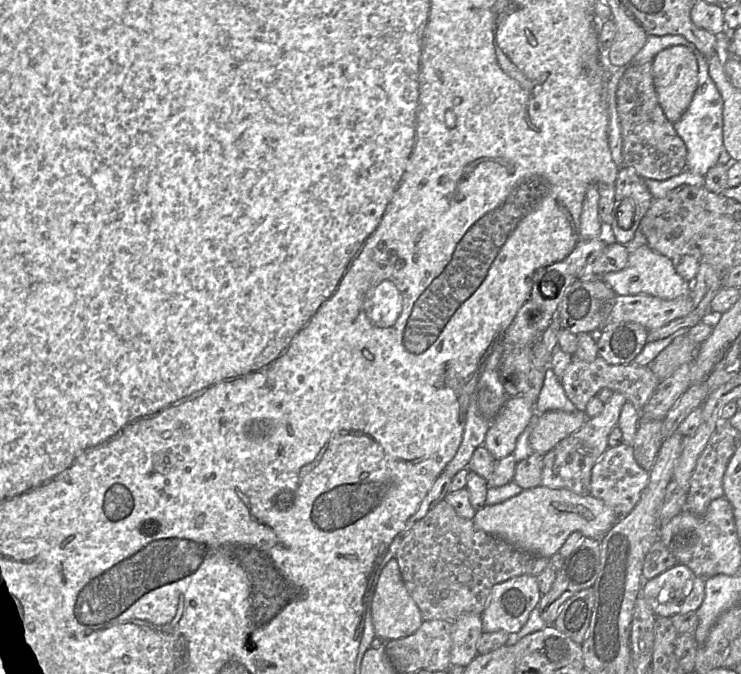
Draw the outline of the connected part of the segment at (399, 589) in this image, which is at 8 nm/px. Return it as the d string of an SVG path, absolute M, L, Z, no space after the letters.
M392 558L380 572L371 597L370 611L376 637L387 641L410 636L424 621L417 604L405 586L396 558Z

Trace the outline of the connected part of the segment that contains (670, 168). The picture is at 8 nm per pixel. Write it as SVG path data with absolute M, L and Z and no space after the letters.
M652 62L628 67L618 83L616 103L622 135L622 166L633 168L644 179L666 180L687 168L687 149L659 104Z

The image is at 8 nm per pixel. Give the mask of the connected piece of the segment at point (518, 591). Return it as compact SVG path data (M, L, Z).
M520 575L496 584L481 615L483 632L519 632L541 595L536 576Z

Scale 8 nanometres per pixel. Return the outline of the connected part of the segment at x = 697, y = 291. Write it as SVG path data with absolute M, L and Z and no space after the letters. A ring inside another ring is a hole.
M700 263L698 273L691 284L693 309L688 315L677 318L665 326L648 330L647 343L666 338L680 328L691 328L703 320L714 318L710 304L721 287L722 279L717 276L714 268L707 263Z

